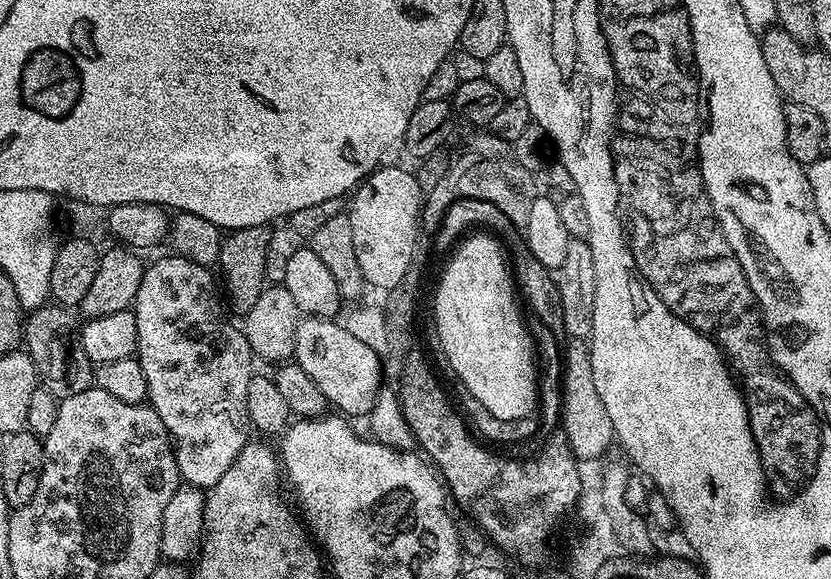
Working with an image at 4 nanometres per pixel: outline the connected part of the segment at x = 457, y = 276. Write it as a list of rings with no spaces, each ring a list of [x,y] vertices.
[[[472,234],[461,239],[448,258],[448,265],[436,284],[436,294],[431,305],[437,338],[448,359],[451,375],[464,384],[466,390],[470,390],[471,399],[486,406],[494,418],[505,422],[524,422],[538,408],[538,353],[529,325],[526,320],[524,324],[520,317],[521,305],[518,303],[518,292],[514,287],[514,276],[505,249],[495,235]]]

